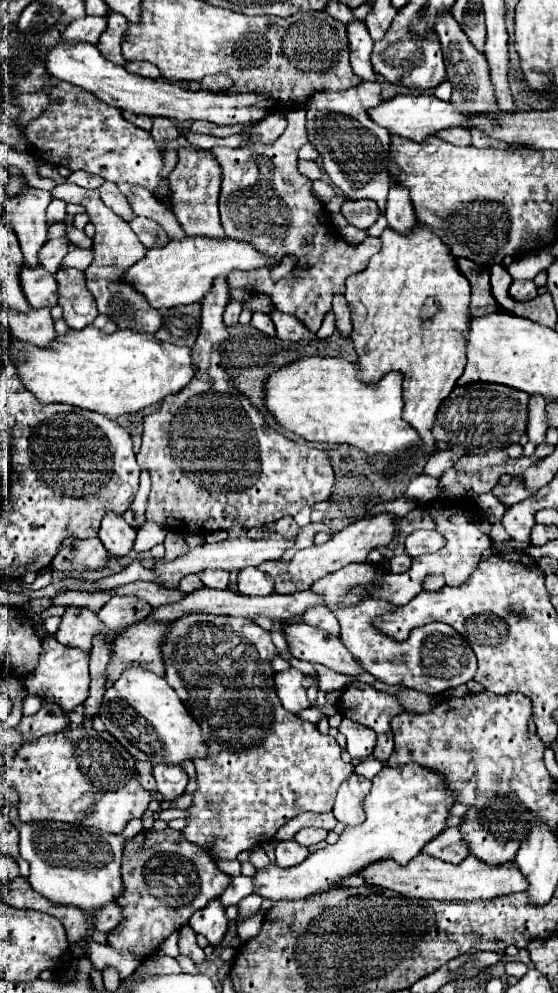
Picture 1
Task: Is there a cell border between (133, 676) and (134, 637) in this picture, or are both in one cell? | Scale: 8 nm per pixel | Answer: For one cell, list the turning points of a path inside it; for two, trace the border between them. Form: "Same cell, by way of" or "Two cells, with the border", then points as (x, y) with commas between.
Two cells, with the border (114, 683), (114, 681), (116, 681), (116, 679), (128, 667), (133, 666), (142, 667), (142, 669), (153, 671), (156, 675), (164, 676)

